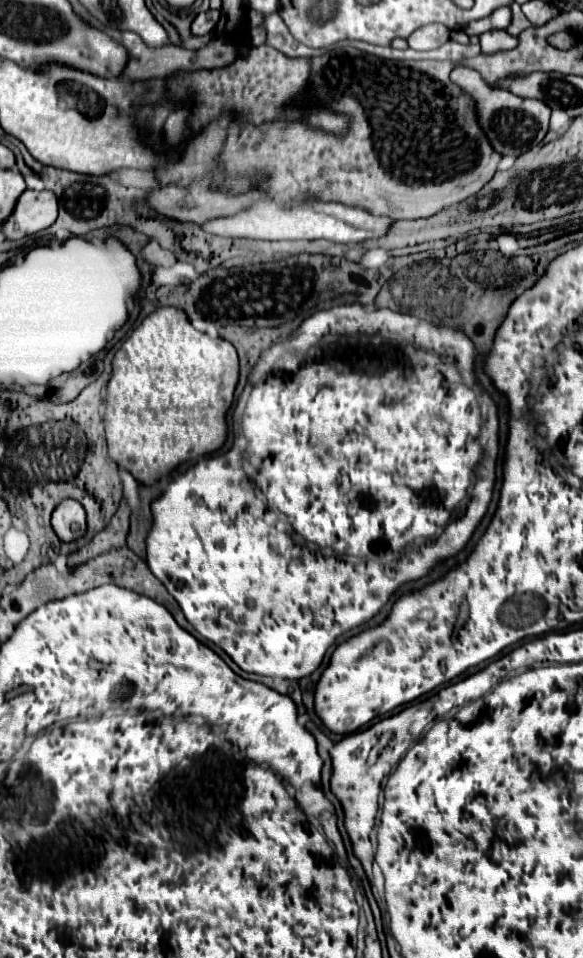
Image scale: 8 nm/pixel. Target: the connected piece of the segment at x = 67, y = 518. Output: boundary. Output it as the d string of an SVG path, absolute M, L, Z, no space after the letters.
M63 500L53 512L53 530L61 542L75 542L87 530L85 510L75 500Z

